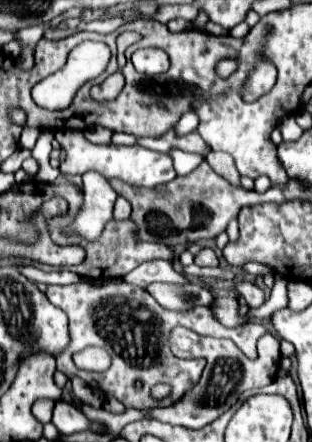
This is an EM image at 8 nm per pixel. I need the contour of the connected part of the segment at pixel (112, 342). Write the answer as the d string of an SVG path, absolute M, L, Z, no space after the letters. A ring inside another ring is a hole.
M109 281L105 285L91 285L91 283L75 283L75 285L47 285L47 299L49 301L67 301L67 317L69 317L69 333L71 343L69 347L57 357L57 367L69 379L81 377L89 387L105 393L111 391L125 407L157 407L157 405L171 405L175 403L191 385L195 385L203 371L203 359L177 359L169 351L169 331L177 325L193 329L195 333L207 337L225 337L231 339L249 359L257 357L255 343L267 329L261 323L247 323L245 327L227 329L217 323L211 315L209 307L193 307L193 311L165 311L165 307L157 305L157 301L141 287L123 283L123 281ZM85 347L101 347L111 355L111 367L103 373L81 371L73 363L73 353L83 351ZM143 383L143 391L137 391L135 385ZM157 383L165 383L171 387L171 395L165 399L155 401L151 397L151 389Z

